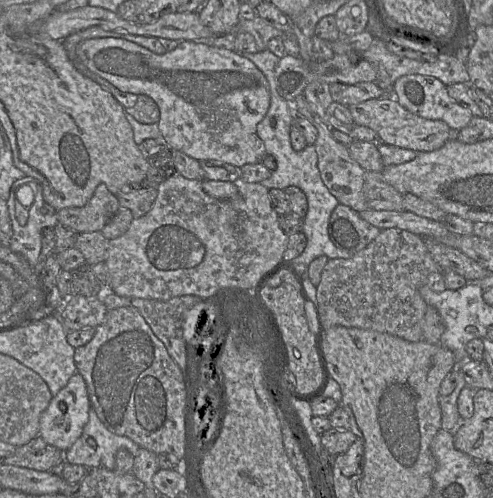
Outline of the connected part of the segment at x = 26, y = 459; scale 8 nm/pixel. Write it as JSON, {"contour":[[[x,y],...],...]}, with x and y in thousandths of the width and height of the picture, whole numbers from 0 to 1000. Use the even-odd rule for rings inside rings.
{"contour":[[[83,876],[37,898],[28,912],[8,920],[4,930],[34,938],[51,938],[75,946],[101,946],[130,924],[130,908],[95,892]]]}

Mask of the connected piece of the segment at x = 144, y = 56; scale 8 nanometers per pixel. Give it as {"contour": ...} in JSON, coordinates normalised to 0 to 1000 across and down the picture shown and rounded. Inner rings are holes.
{"contour":[[[189,76],[156,90],[166,127],[239,181],[308,197],[323,215],[323,261],[347,301],[369,303],[400,323],[438,321],[489,337],[531,325],[542,311],[535,285],[521,271],[521,251],[548,213],[548,173],[538,151],[503,116],[434,94],[420,78],[367,82],[347,104],[320,110],[266,82],[241,76]]]}

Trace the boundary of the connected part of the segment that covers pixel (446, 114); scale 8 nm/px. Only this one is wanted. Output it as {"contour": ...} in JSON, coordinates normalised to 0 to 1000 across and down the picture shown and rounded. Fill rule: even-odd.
{"contour":[[[828,149],[797,169],[805,205],[830,225],[872,241],[901,243],[919,265],[945,255],[959,235],[949,217],[929,209],[890,159],[854,149]]]}

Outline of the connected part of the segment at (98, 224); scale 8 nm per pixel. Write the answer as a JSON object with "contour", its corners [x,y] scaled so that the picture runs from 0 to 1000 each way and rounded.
{"contour":[[[205,367],[172,414],[118,422],[116,438],[156,468],[205,466],[243,420],[237,394]]]}

